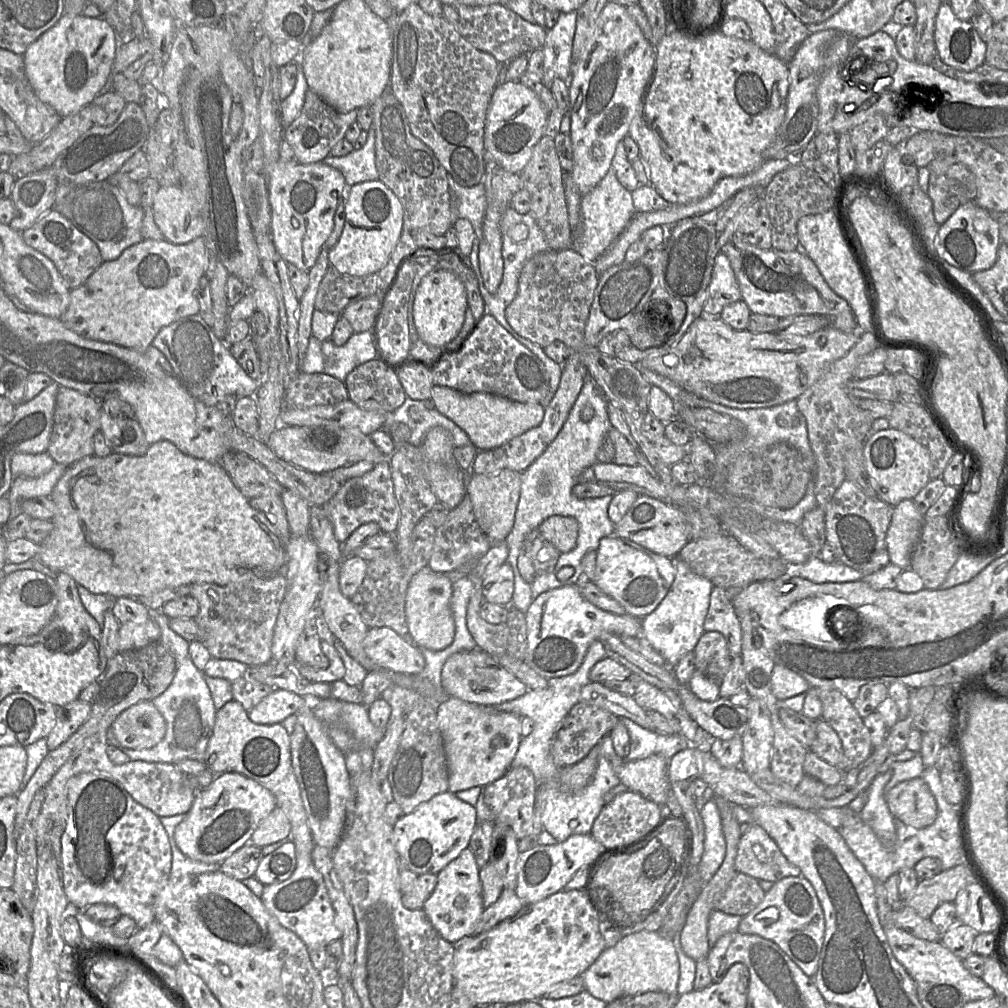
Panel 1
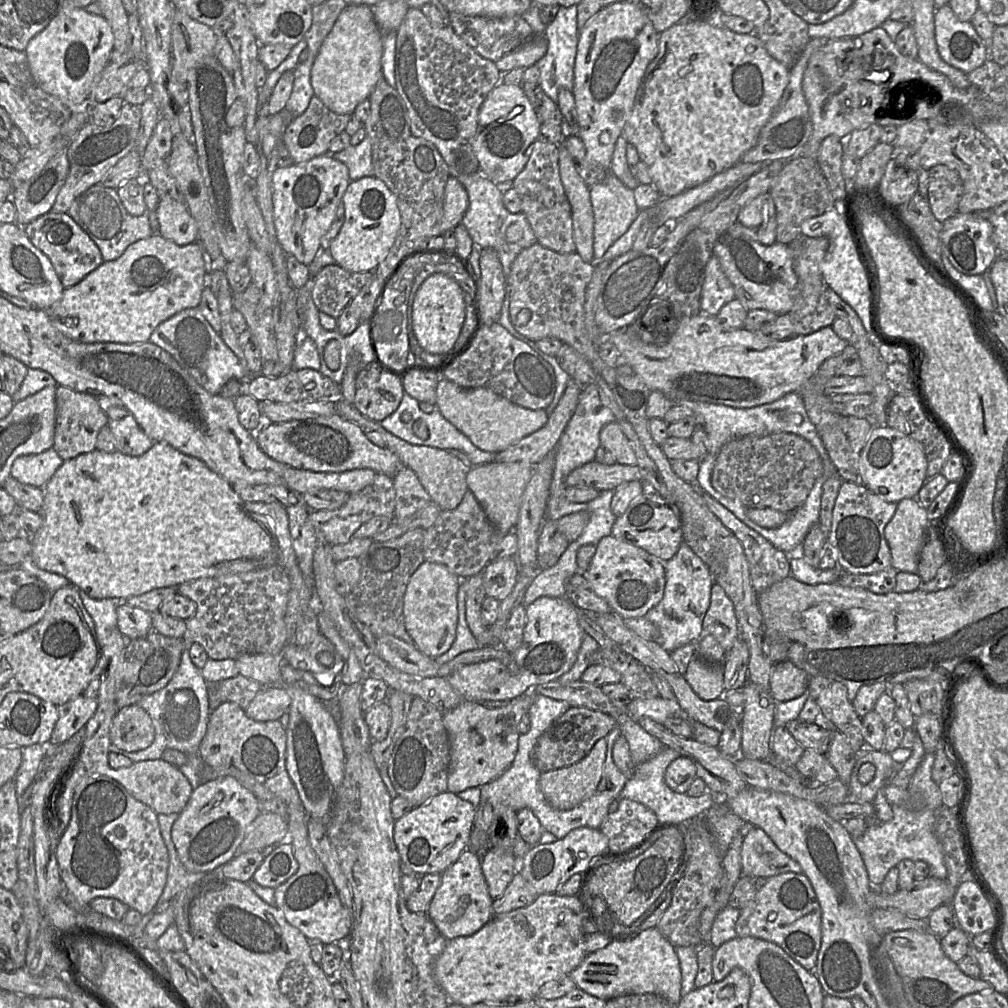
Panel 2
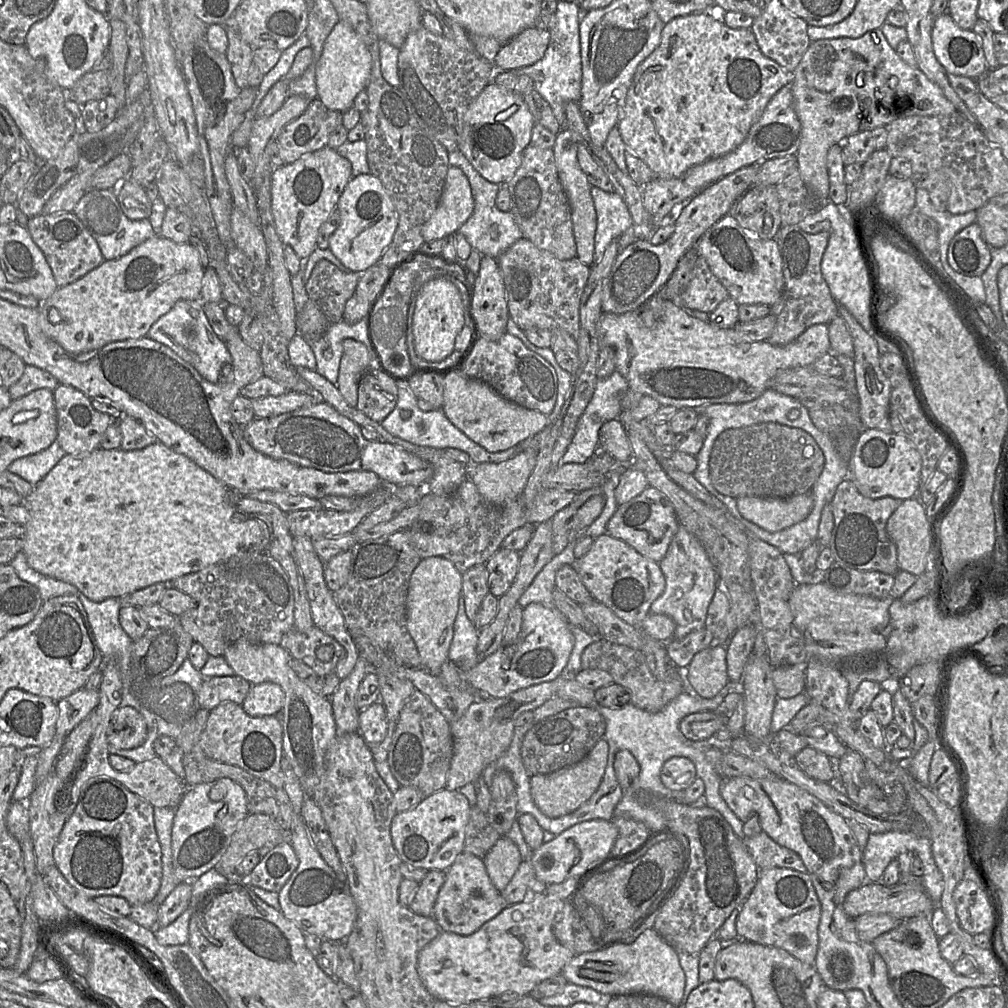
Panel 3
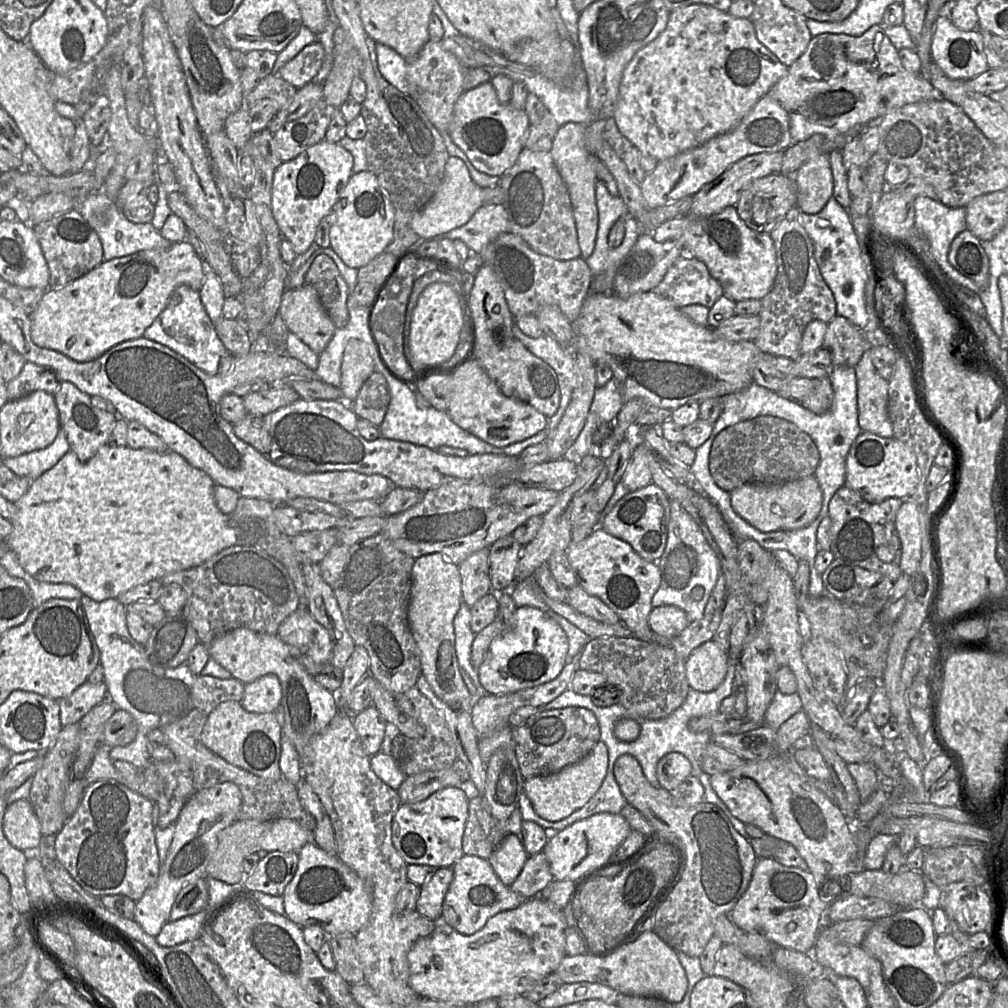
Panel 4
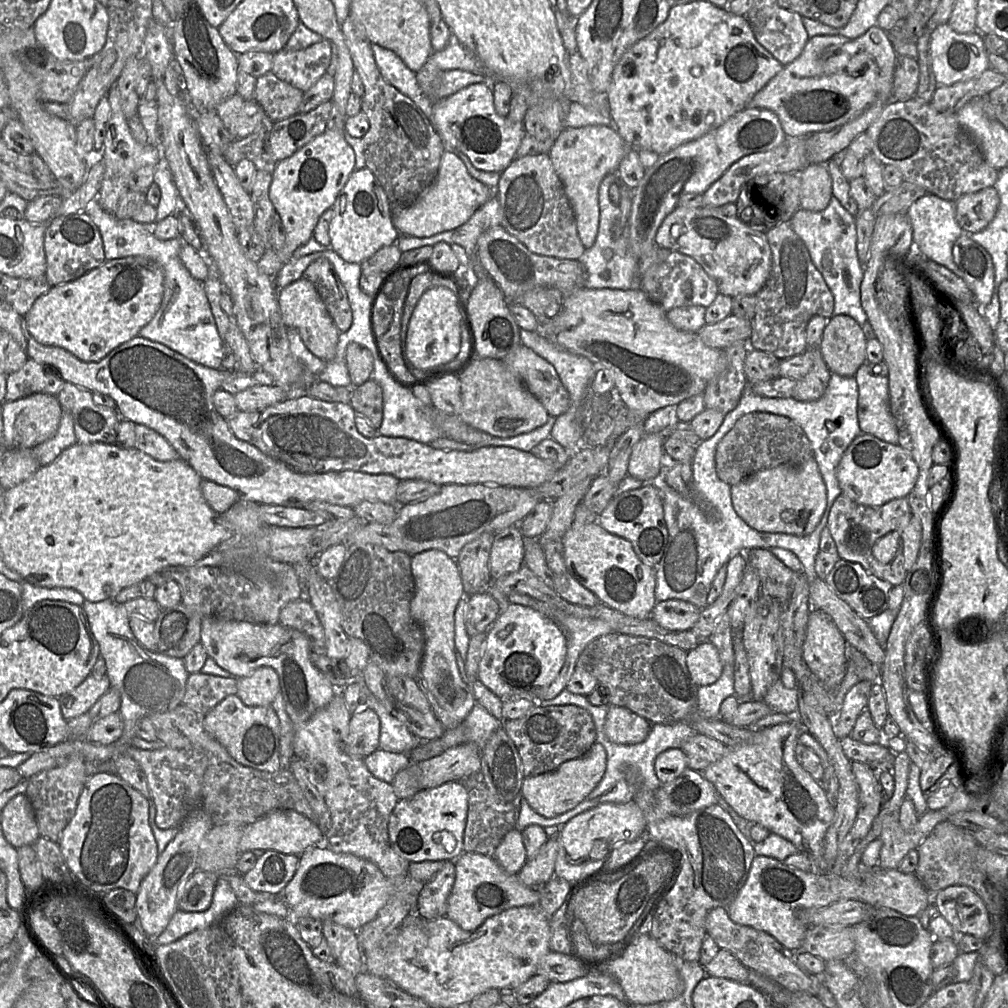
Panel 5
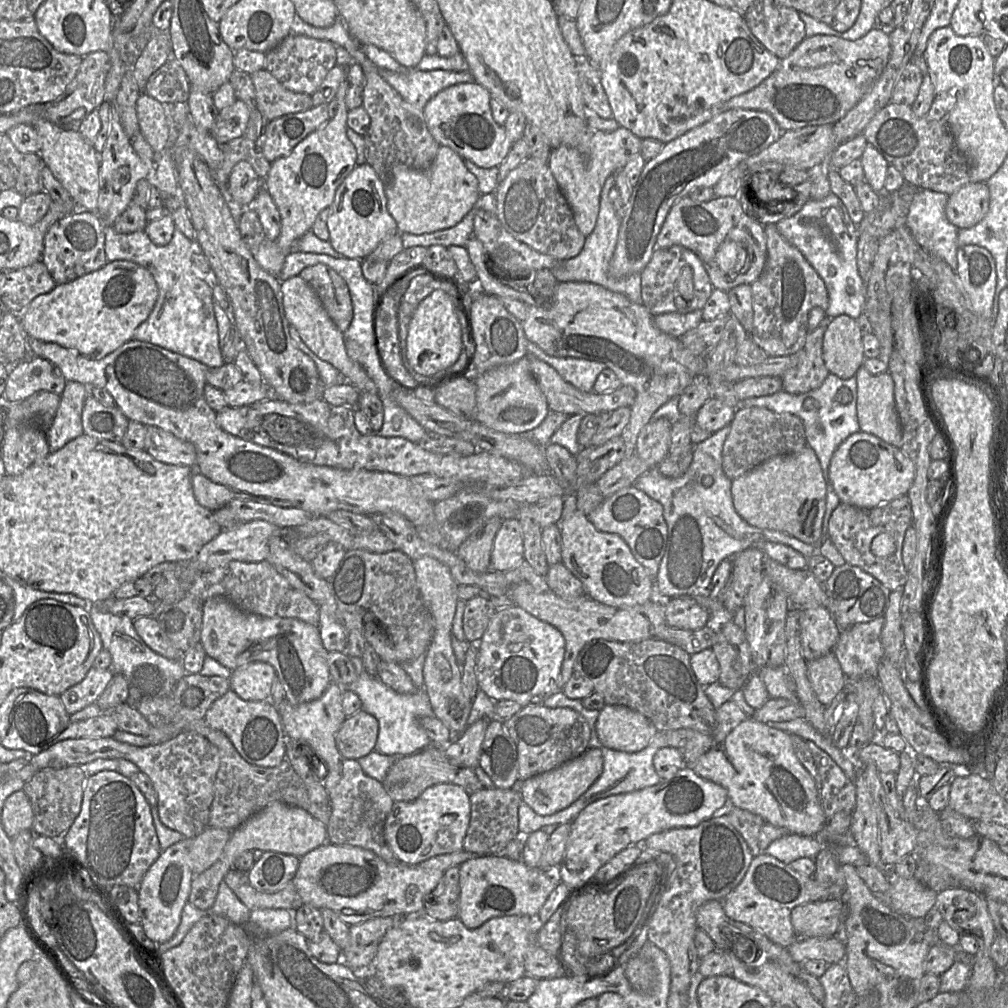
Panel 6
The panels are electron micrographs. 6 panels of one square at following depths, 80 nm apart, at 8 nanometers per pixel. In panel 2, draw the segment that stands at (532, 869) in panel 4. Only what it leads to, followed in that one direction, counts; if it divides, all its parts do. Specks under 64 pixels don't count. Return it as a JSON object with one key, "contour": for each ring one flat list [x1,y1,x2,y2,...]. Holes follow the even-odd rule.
{"contour":[[517,872,504,892,493,901,493,916,526,907,532,904,538,896,535,889]]}

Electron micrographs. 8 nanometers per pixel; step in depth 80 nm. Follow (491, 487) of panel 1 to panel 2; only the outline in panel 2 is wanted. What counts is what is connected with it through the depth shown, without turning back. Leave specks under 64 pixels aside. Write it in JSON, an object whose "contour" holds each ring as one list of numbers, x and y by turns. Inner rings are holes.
{"contour":[[490,462,472,466,467,471,467,486,485,511,489,521,502,534,512,532,519,514,523,492,529,482,534,466,527,462]]}

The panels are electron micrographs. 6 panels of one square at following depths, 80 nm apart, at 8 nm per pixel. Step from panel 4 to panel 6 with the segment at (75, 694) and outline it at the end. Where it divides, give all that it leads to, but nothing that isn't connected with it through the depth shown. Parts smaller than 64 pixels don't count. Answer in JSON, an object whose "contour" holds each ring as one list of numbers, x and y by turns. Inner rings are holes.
{"contour":[[92,667,85,678,61,694,60,700,71,716,95,703,111,682,114,671]]}

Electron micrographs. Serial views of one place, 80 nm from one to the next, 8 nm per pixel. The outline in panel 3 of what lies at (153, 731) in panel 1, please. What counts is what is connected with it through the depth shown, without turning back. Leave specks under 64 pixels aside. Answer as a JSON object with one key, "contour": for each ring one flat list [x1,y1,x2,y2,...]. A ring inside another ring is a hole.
{"contour":[[120,706,110,719,108,744,119,749,134,749,147,739,147,724,143,715,131,706]]}

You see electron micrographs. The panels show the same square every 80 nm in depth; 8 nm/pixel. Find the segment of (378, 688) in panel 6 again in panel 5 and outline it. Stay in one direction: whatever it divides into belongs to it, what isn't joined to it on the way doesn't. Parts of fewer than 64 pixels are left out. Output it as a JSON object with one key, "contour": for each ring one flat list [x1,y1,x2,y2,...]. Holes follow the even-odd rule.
{"contour":[[370,691,366,707,374,710,380,718,379,749,392,753,409,754,423,742,422,739,412,734,402,721,393,716]]}

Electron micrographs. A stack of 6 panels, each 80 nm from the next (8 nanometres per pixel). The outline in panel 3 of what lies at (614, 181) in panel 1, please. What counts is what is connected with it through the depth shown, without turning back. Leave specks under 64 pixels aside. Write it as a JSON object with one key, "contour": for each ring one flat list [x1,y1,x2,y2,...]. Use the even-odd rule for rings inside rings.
{"contour":[[591,187,596,216,593,264,599,262,612,240,618,240,619,251,636,241,635,226,623,199,616,192]]}

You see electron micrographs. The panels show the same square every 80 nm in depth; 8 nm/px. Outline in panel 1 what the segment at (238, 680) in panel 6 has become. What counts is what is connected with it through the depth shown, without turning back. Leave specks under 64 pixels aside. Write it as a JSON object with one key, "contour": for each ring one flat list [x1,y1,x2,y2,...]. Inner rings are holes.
{"contour":[[274,689,248,711,249,719,256,724,282,723,307,705,305,697,285,689]]}

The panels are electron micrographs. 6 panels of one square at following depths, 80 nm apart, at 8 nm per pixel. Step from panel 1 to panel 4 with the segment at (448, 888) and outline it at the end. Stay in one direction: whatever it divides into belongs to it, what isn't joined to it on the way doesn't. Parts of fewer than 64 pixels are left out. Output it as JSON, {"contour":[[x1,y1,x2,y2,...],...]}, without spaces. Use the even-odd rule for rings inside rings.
{"contour":[[463,854,452,869,454,876,444,898,441,920,462,935,474,934,492,916,505,910,515,909,527,900,501,882,488,859]]}

